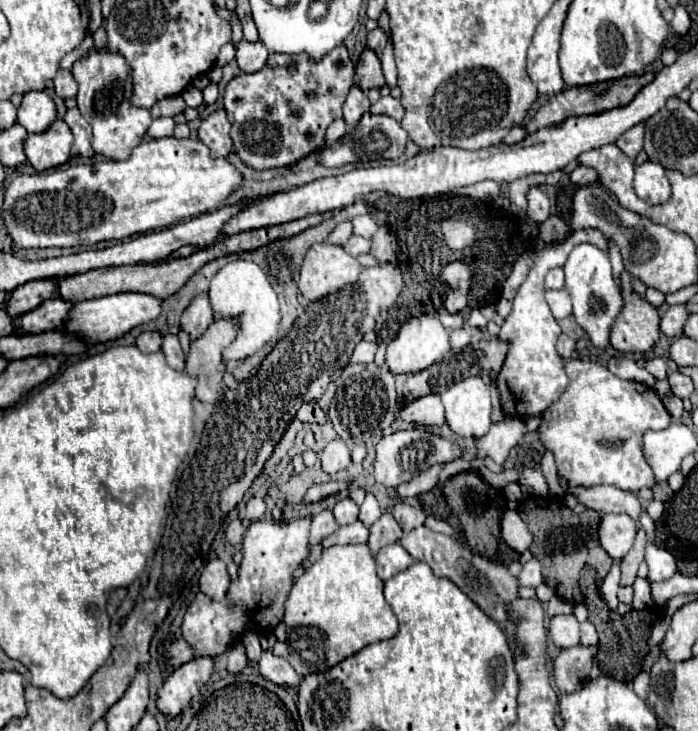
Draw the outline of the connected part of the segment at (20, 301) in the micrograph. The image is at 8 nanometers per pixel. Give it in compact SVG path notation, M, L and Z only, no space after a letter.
M49 277L49 281L29 281L25 285L19 285L11 291L11 297L5 305L7 313L13 317L19 317L27 311L33 311L43 301L57 295L57 277Z

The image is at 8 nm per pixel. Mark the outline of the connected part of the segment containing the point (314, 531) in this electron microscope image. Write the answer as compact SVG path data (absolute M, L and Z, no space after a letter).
M325 509L325 511L321 511L321 513L317 513L313 517L313 523L311 523L311 541L317 545L323 537L331 535L337 529L339 529L339 525L337 525L333 513L329 509Z

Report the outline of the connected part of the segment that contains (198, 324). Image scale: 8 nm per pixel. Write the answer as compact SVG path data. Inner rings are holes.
M199 295L185 309L185 313L181 317L181 329L185 333L189 333L191 341L195 341L197 337L201 337L201 333L205 333L205 329L211 325L211 321L213 321L213 315L211 315L209 297L207 295Z

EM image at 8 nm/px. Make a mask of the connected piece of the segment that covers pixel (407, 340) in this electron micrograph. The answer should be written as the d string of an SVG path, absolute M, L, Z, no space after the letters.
M437 313L433 315L421 315L415 319L409 319L397 333L397 337L389 343L385 363L393 375L409 375L409 373L419 373L421 369L427 369L429 365L441 361L447 353L451 351L449 347L449 333L445 327L437 321Z

